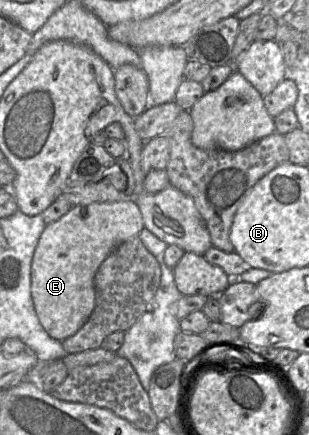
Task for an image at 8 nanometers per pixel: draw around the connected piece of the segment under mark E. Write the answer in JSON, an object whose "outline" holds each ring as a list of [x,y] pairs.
{"outline":[[[133,199],[76,205],[60,219],[46,225],[32,259],[31,295],[38,319],[50,337],[63,341],[87,322],[95,307],[94,278],[98,268],[118,245],[139,235],[143,228],[141,211]]]}

